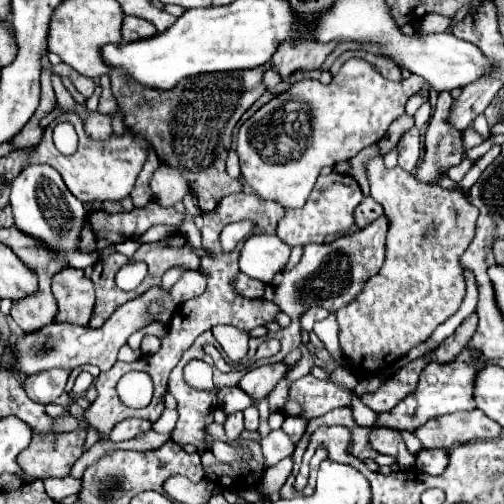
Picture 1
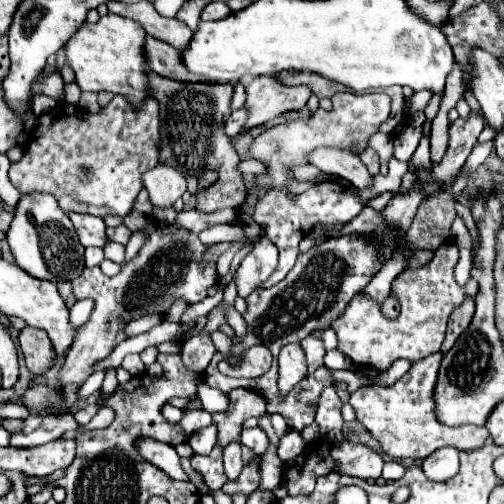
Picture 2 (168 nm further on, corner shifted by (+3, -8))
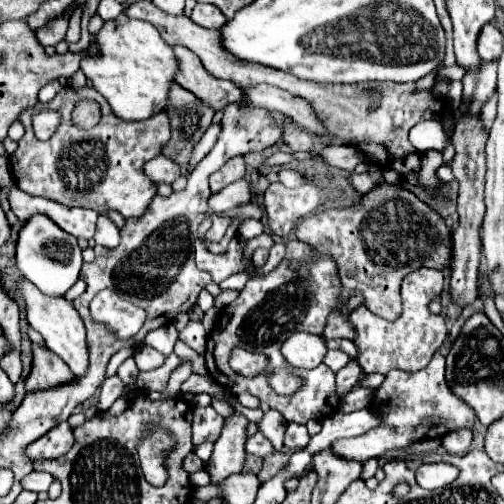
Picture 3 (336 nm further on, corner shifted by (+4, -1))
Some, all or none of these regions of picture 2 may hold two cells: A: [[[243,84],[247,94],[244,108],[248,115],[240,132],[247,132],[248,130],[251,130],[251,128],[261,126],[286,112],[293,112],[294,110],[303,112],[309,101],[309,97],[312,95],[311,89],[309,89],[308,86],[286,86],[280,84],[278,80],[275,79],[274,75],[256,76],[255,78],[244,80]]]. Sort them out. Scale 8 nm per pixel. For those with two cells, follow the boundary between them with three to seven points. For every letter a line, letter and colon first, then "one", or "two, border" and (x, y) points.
A: one

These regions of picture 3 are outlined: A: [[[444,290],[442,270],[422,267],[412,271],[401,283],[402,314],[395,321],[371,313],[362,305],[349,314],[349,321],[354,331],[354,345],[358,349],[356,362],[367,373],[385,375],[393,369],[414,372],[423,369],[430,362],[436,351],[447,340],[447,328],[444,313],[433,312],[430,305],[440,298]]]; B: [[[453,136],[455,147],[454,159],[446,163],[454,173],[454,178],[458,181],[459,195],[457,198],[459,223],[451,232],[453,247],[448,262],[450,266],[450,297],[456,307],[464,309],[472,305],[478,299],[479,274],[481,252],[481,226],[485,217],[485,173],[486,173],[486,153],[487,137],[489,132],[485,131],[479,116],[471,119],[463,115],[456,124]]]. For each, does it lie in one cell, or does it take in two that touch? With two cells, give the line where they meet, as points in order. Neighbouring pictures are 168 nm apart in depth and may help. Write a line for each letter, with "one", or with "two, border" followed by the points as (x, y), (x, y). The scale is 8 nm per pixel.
A: one
B: one

